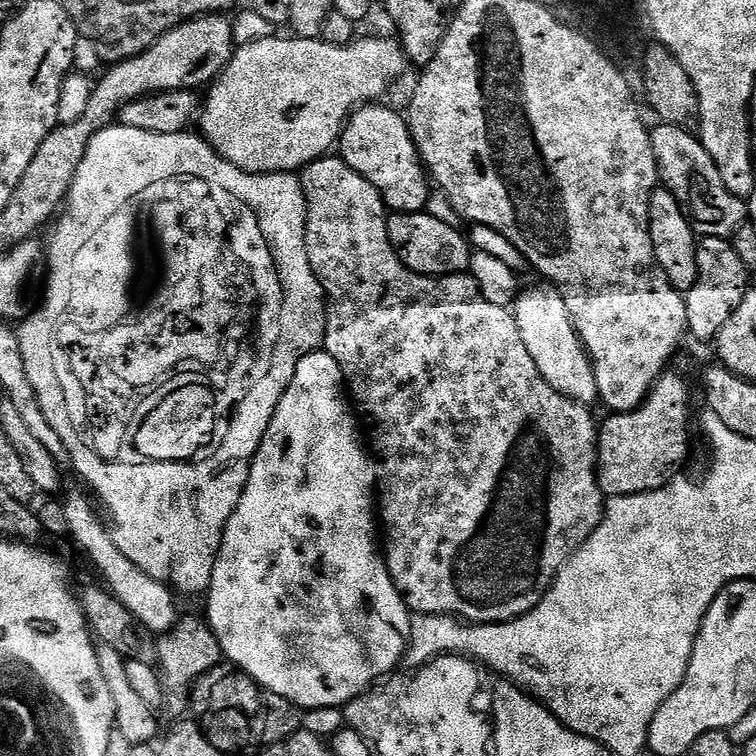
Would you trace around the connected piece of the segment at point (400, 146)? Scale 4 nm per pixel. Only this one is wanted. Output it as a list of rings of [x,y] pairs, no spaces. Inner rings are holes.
[[[373,102],[353,112],[352,119],[345,124],[344,133],[340,135],[338,155],[358,174],[362,174],[362,178],[366,178],[370,186],[378,190],[378,194],[384,199],[385,208],[392,212],[423,212],[427,209],[430,195],[429,173],[416,151],[416,144],[408,129],[407,119],[401,113],[399,116],[394,109],[383,108],[384,106],[383,103]]]

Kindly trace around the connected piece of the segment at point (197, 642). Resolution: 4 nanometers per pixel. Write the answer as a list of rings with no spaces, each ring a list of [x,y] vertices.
[[[181,615],[172,630],[159,637],[154,654],[158,660],[160,658],[158,671],[160,680],[164,683],[164,708],[170,715],[176,716],[172,718],[183,717],[187,713],[184,711],[190,708],[192,685],[196,683],[197,678],[206,675],[208,671],[221,663],[220,642],[203,615]]]

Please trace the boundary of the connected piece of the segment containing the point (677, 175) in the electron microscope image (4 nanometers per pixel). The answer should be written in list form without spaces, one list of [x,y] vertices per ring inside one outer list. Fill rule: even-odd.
[[[657,123],[655,127],[651,129],[652,149],[656,155],[659,183],[674,194],[697,237],[731,237],[745,223],[745,201],[726,190],[722,174],[718,174],[718,166],[714,158],[710,158],[699,135],[673,124]]]

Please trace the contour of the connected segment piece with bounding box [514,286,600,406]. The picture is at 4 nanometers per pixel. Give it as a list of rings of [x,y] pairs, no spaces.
[[[551,286],[544,288],[525,287],[517,296],[514,315],[518,322],[518,334],[522,334],[522,342],[526,342],[526,350],[530,350],[530,358],[546,382],[554,386],[554,390],[564,393],[571,400],[580,404],[595,405],[600,400],[598,382],[594,378],[592,359],[584,351],[584,343],[572,324],[570,310],[566,310],[566,302],[562,302],[562,294]]]

